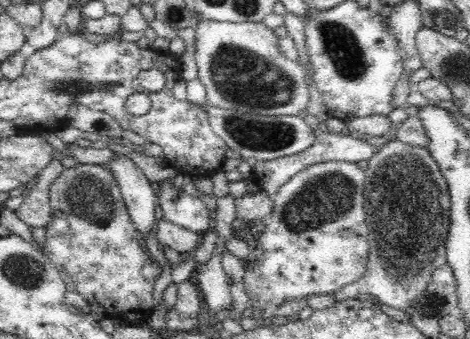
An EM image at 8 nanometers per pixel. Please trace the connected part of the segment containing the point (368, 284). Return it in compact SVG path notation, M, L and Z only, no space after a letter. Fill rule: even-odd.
M387 142L368 159L365 170L365 213L369 228L369 255L366 272L355 283L335 292L335 299L364 298L373 295L379 303L405 310L411 301L425 291L432 273L447 264L447 239L450 227L450 192L438 163L425 147L413 147L408 143Z

